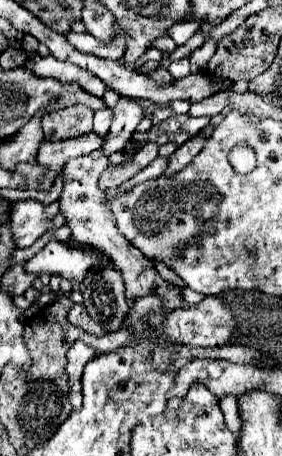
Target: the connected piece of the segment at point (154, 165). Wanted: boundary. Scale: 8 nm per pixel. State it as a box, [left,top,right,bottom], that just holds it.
[117,156,171,192]

